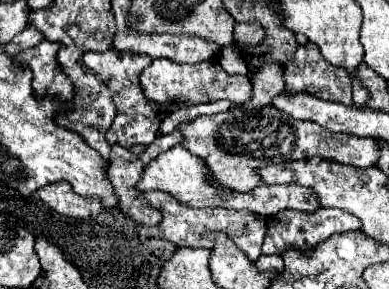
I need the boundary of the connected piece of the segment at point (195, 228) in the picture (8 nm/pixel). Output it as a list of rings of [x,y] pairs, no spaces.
[[[148,191],[146,199],[152,207],[158,207],[164,211],[164,219],[160,223],[162,233],[168,241],[176,243],[178,247],[210,247],[210,241],[202,237],[204,231],[222,231],[228,233],[230,239],[250,257],[250,261],[256,261],[262,255],[262,243],[268,231],[266,217],[250,213],[250,211],[232,211],[232,209],[194,209],[182,205],[178,199],[174,199],[170,193],[164,191]]]

